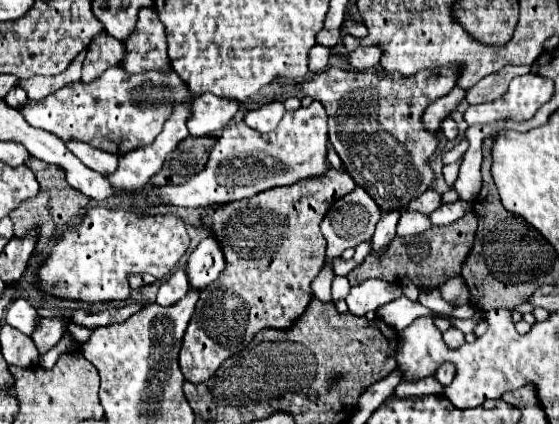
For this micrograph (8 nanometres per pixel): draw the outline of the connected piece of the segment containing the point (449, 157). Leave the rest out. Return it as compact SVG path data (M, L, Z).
M465 139L461 140L458 143L458 145L456 145L452 150L443 154L442 157L443 164L449 165L459 160L468 147L469 147L469 143L467 142L467 140Z

